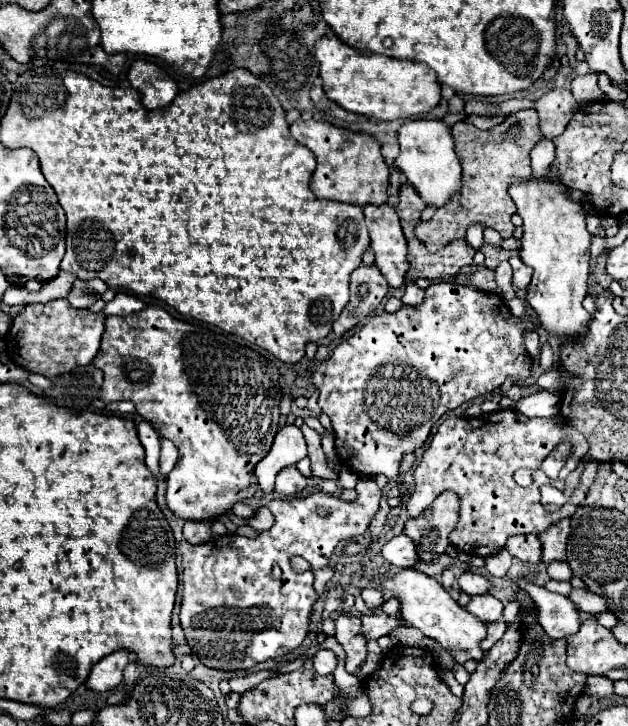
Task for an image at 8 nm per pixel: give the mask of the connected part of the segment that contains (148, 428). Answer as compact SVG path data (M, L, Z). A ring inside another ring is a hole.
M142 421L138 425L138 437L146 449L146 465L152 473L158 473L158 455L160 455L160 437L154 431L152 425L148 425L148 421Z

